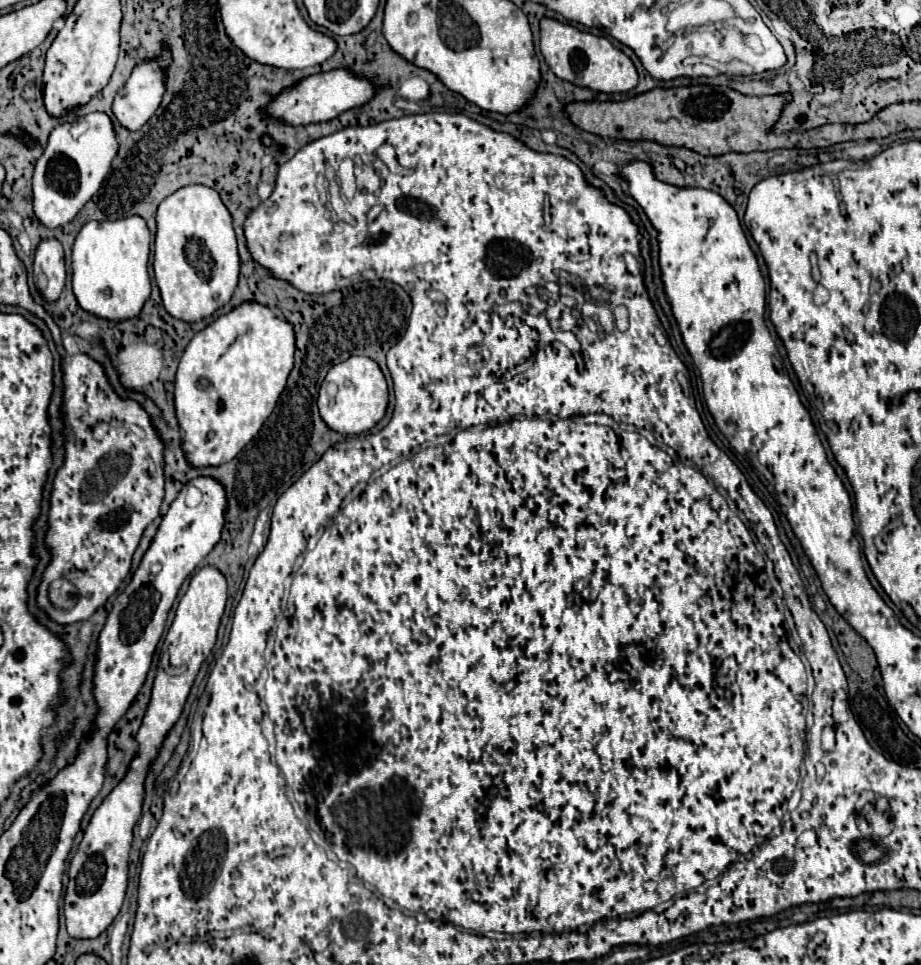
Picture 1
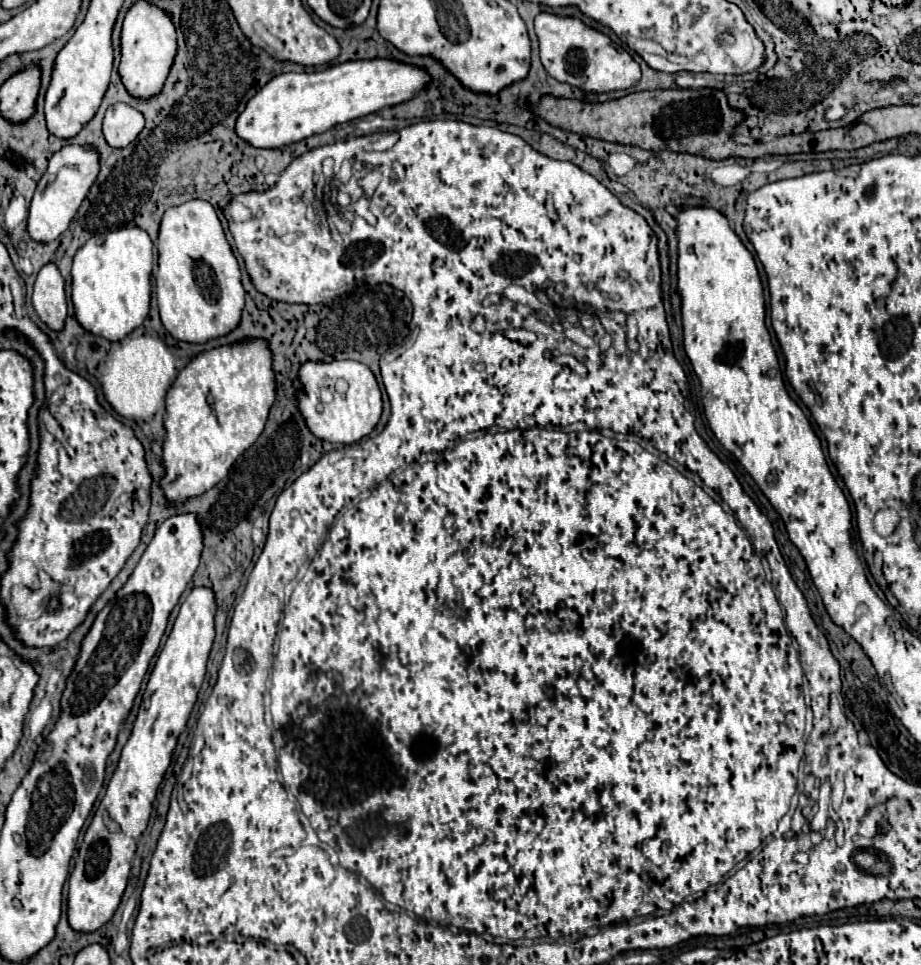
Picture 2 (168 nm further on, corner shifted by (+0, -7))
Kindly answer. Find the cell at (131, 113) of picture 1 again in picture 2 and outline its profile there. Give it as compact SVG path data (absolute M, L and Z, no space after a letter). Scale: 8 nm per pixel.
M116 103L106 111L102 133L110 147L122 149L138 137L142 127L144 127L144 117L140 111L136 111L126 103Z

